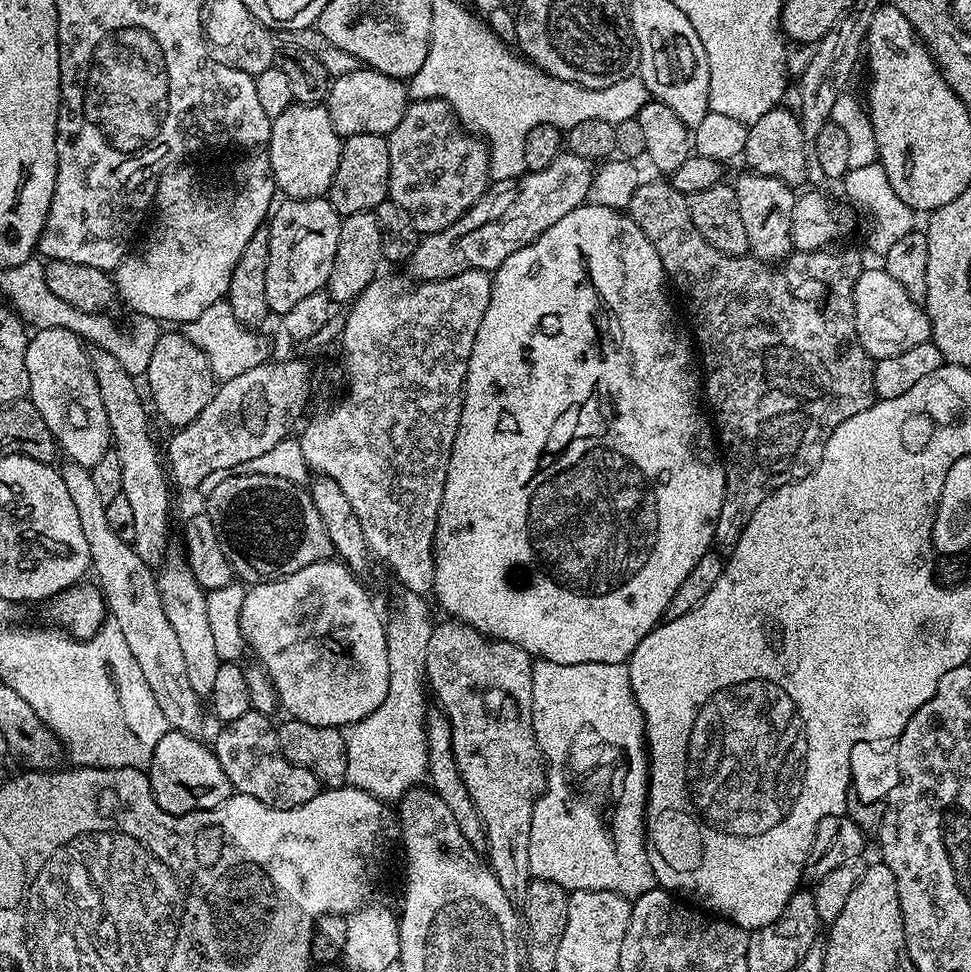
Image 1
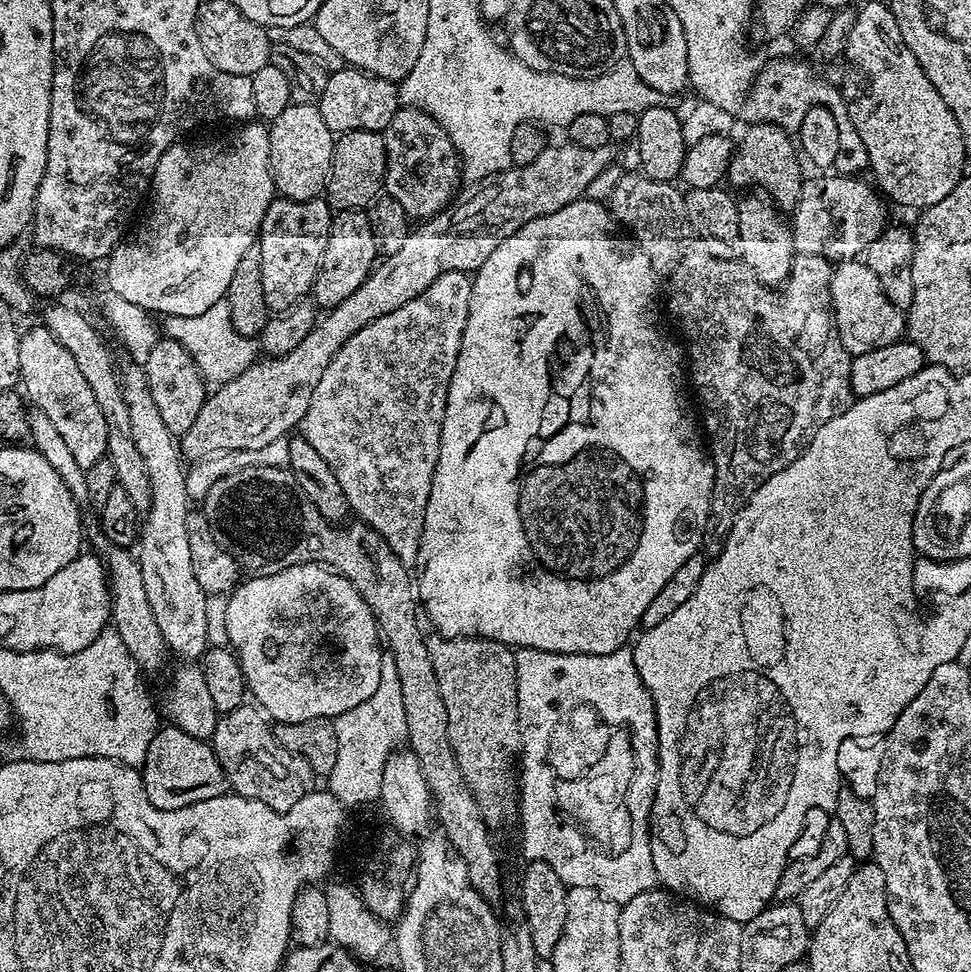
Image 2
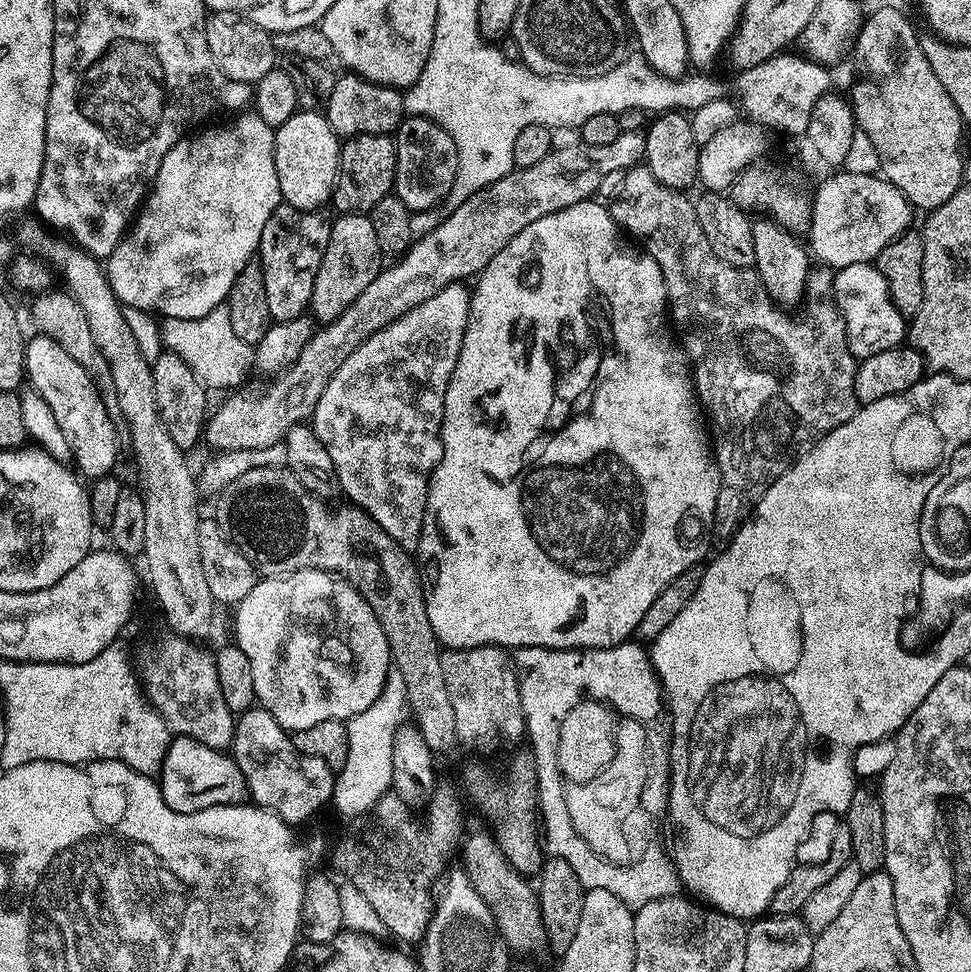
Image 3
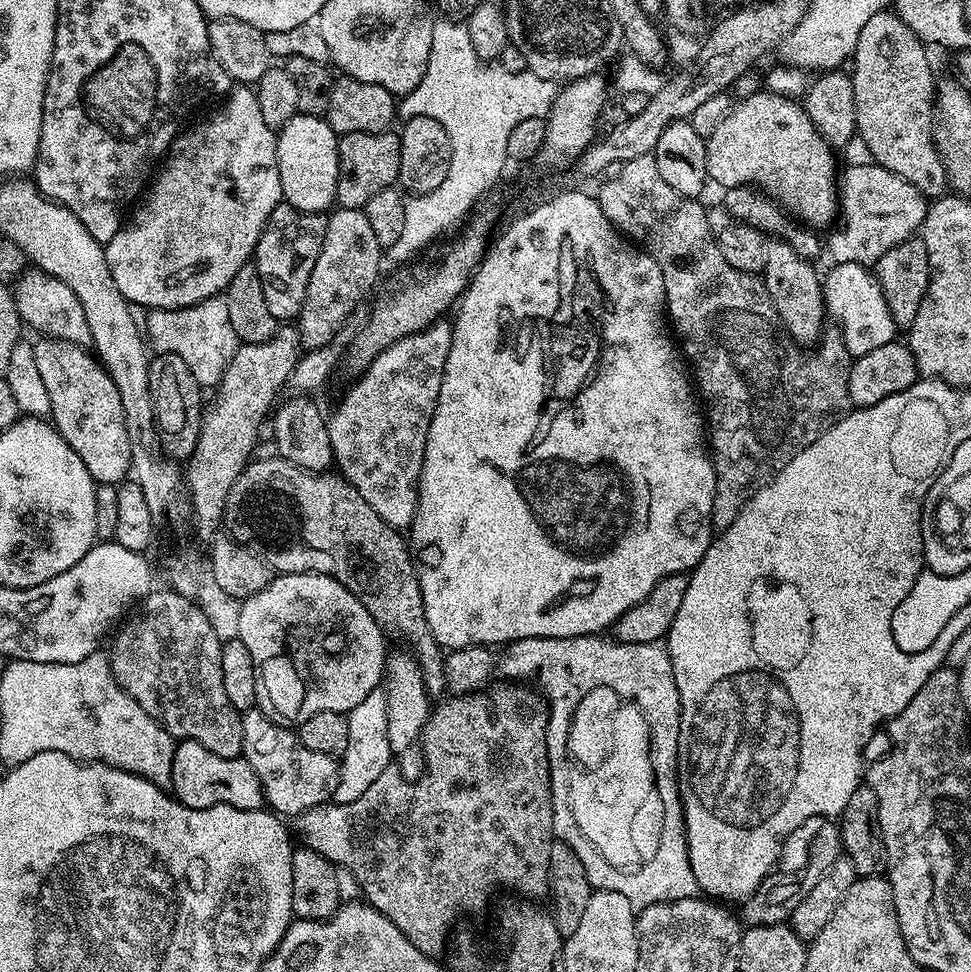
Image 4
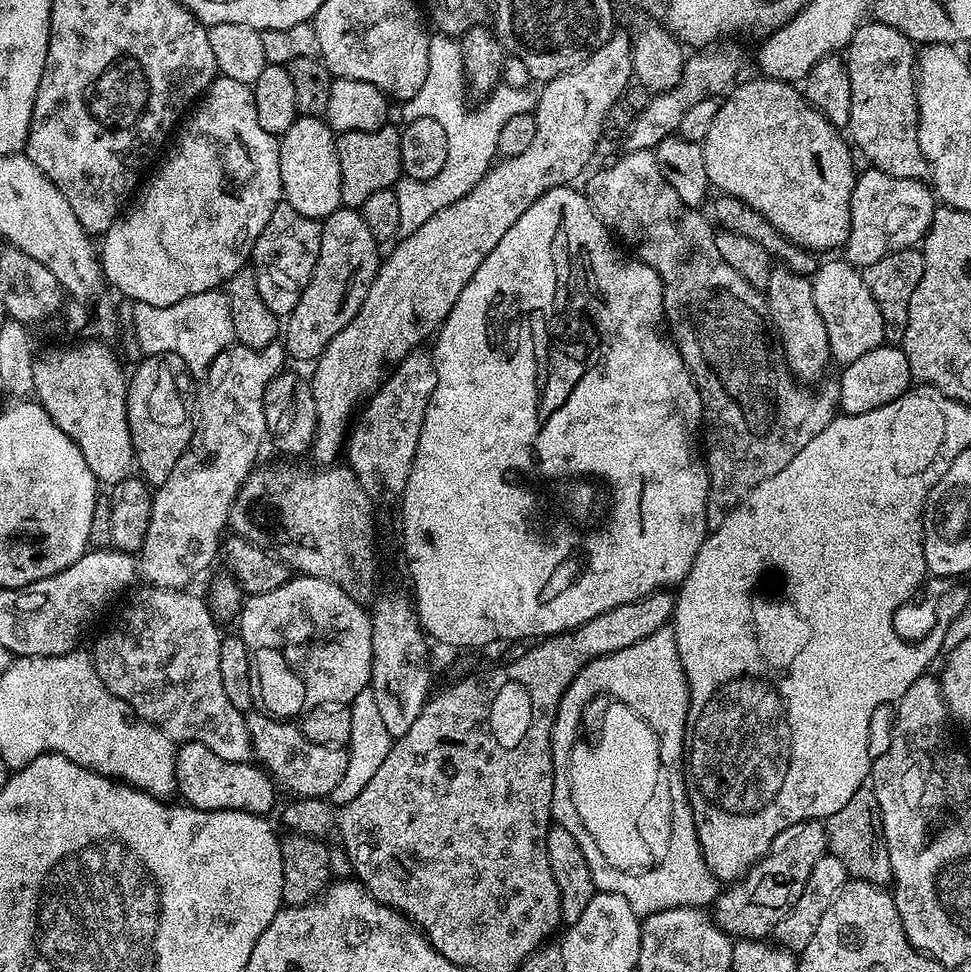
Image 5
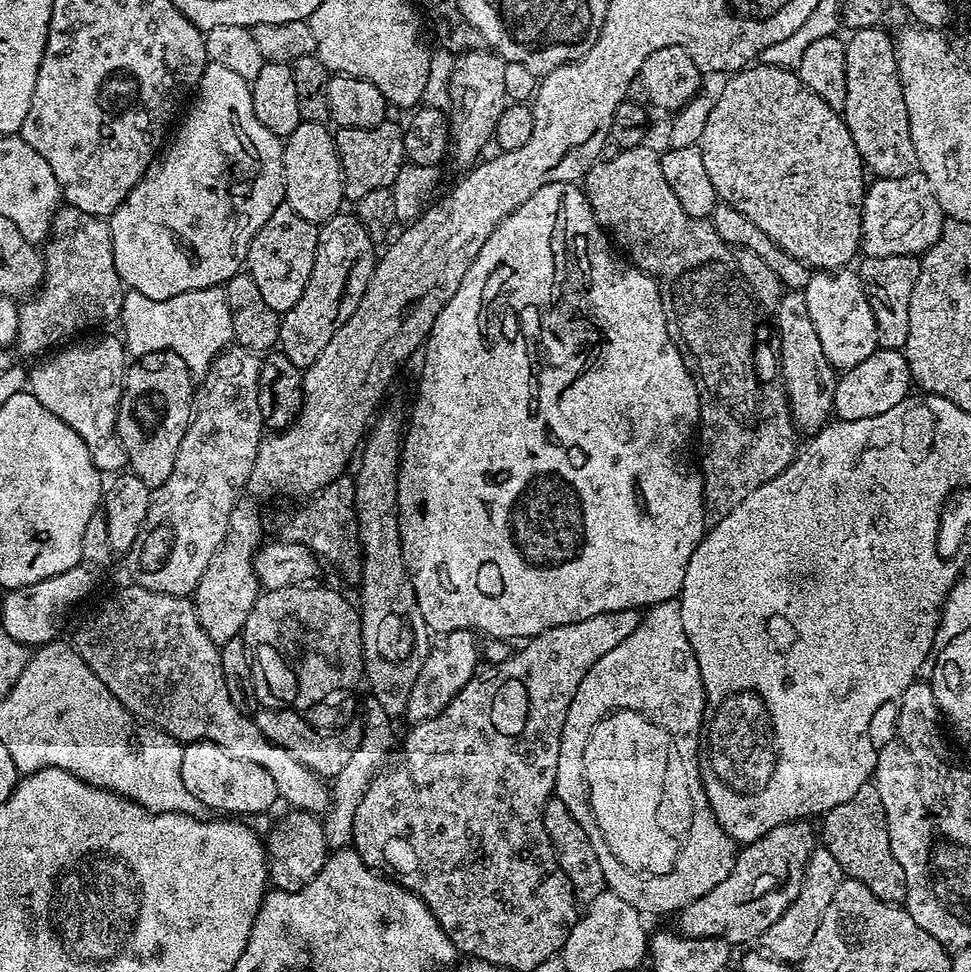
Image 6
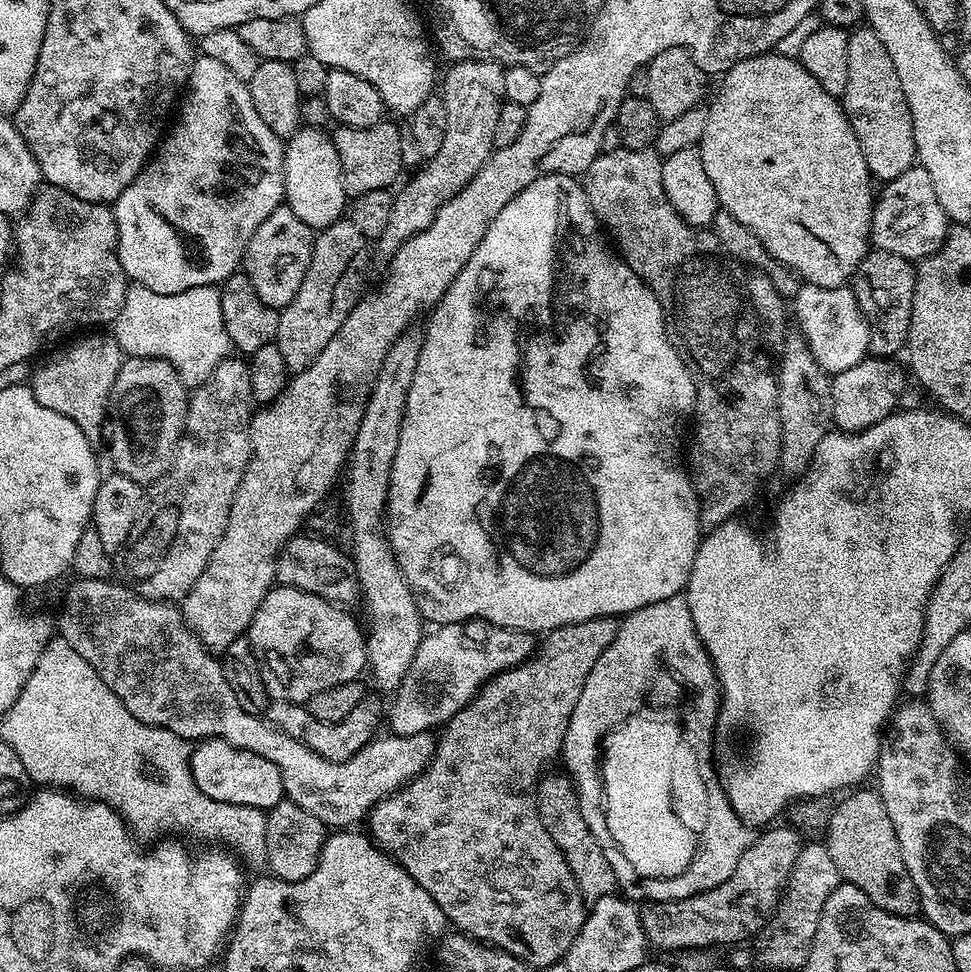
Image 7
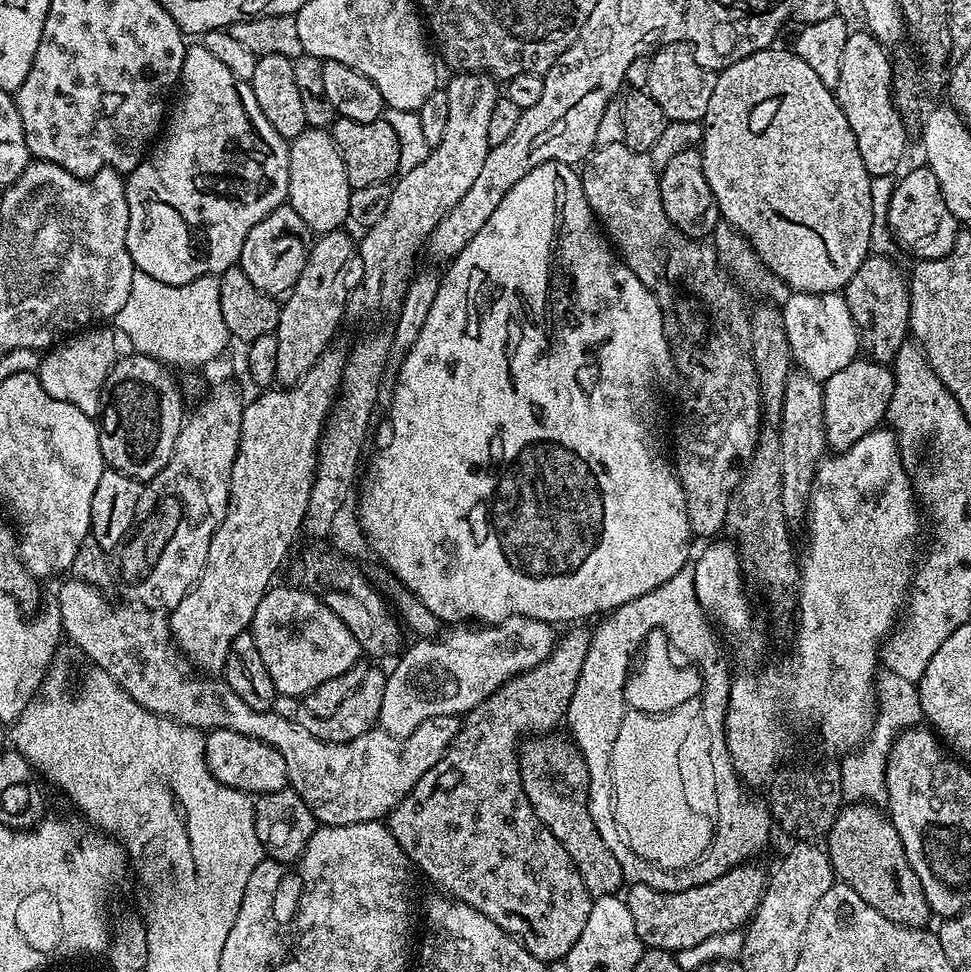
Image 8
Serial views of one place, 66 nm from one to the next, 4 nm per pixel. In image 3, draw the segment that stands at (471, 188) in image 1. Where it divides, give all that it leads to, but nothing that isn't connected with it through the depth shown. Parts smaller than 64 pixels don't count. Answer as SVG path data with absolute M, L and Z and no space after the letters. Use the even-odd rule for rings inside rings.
M405 115L397 126L396 141L396 183L394 194L413 213L426 212L437 207L439 200L447 197L458 170L458 154L450 134L442 130L433 120L424 116Z

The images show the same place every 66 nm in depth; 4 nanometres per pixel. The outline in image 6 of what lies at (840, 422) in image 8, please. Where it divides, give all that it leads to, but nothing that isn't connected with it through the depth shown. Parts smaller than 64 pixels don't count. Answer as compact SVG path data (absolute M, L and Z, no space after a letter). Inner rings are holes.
M877 347L868 358L847 369L837 379L836 389L832 395L832 411L841 420L872 418L884 414L886 410L890 410L890 406L898 406L898 402L907 400L913 384L910 366L903 351Z

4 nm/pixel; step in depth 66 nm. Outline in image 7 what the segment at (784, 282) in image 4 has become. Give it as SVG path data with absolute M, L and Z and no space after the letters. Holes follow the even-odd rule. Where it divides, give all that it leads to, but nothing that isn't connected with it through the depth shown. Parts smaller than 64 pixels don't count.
M798 330L784 333L784 346L779 349L780 368L776 372L778 386L778 418L780 419L779 471L796 478L807 468L818 442L833 427L832 376L814 358L804 335Z

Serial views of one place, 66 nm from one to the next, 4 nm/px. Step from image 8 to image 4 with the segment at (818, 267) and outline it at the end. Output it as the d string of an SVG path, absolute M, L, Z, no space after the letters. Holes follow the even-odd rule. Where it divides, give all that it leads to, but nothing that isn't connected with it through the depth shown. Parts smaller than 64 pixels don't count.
M762 90L746 97L741 104L740 101L733 103L732 111L726 114L726 118L722 118L718 130L714 130L714 134L706 137L706 143L708 179L712 182L717 180L721 189L755 186L759 191L771 196L800 223L808 225L813 230L821 230L820 228L824 227L827 229L837 219L837 153L816 133L814 122L810 122L803 107L795 99Z

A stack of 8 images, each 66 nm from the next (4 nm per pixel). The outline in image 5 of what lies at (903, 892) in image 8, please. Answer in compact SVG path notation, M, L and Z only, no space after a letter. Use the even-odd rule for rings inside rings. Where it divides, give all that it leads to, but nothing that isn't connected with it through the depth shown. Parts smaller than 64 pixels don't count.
M871 787L859 788L832 816L827 817L826 831L828 834L827 851L846 866L849 877L853 880L865 880L871 884L888 886L892 884L892 867L890 854L884 841L884 829L880 827L880 807L878 798L872 793Z

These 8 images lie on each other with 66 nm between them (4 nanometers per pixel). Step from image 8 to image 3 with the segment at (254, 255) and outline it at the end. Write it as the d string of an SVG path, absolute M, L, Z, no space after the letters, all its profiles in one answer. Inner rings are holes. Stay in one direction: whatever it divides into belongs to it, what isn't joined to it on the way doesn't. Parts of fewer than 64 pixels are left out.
M282 202L274 210L274 214L270 214L266 226L262 226L258 263L266 282L266 303L270 305L270 314L273 321L279 322L290 318L298 318L309 311L312 303L314 278L318 274L318 266L322 262L322 254L326 250L330 230L332 229L329 217L324 217L324 214L320 210L307 212Z

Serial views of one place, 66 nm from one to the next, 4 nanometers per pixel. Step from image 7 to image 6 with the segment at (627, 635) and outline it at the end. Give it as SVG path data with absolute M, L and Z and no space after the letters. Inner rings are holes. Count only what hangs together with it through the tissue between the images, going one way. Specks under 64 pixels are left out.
M676 600L651 605L643 613L634 634L630 634L626 642L618 642L610 654L602 654L602 658L590 666L570 702L566 722L560 726L554 796L564 804L566 810L570 810L578 826L584 828L596 855L610 852L610 846L606 846L606 838L602 838L602 832L592 819L592 807L588 805L584 747L593 726L609 712L621 710L640 712L648 720L658 721L668 733L671 743L680 740L684 748L692 748L692 744L699 746L698 722L704 714L704 687L698 662L684 633L680 605Z

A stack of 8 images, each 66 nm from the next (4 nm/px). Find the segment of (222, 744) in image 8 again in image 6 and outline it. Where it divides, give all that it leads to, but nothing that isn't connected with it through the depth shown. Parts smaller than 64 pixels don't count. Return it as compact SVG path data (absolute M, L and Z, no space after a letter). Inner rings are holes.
M194 740L184 744L182 783L196 804L205 804L213 808L216 814L251 818L257 814L271 813L271 808L278 804L274 778L270 778L269 772L262 770L258 762L246 762L246 758L226 754L226 750L209 740Z

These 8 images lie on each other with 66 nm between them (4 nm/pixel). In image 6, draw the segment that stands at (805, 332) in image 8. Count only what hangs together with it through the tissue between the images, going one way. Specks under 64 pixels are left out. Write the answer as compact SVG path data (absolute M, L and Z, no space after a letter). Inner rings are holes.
M816 270L810 282L804 287L806 310L810 310L810 322L814 322L814 330L818 330L818 342L822 342L822 354L837 370L853 368L875 352L878 347L878 330L874 322L874 310L870 310L870 302L860 285L859 275L852 270Z

